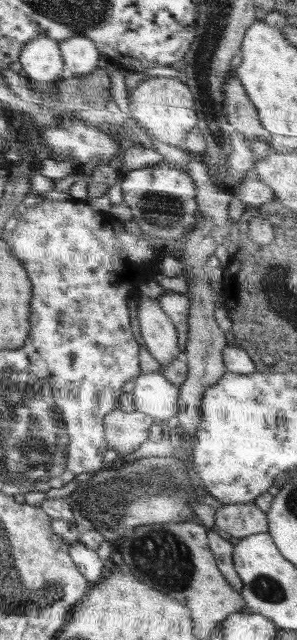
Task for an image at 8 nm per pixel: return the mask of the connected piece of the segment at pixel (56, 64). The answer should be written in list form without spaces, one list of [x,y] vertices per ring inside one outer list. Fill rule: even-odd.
[[[44,35],[22,47],[19,62],[27,73],[26,77],[40,83],[44,90],[66,77],[59,43]]]

